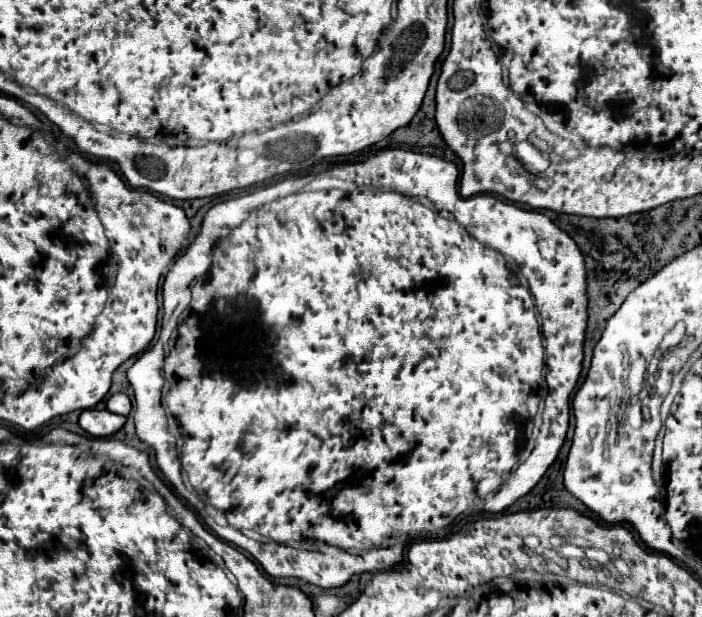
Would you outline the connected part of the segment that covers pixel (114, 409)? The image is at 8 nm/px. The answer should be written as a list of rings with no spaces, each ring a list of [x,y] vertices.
[[[116,393],[116,395],[112,395],[112,397],[108,399],[106,409],[108,409],[110,413],[116,413],[116,415],[128,415],[130,409],[132,409],[132,405],[130,405],[130,399],[128,399],[126,393]]]

